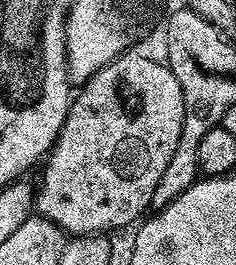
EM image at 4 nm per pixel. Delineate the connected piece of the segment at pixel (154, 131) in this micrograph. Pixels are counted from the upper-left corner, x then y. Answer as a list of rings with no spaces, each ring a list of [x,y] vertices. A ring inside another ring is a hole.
[[[126,54],[126,72],[122,72],[121,55],[91,74],[85,83],[82,93],[73,97],[62,132],[41,165],[42,185],[38,184],[36,188],[37,215],[50,220],[63,233],[74,236],[106,234],[111,231],[109,228],[122,228],[134,219],[145,217],[150,208],[152,190],[156,190],[156,182],[160,182],[164,166],[168,166],[168,158],[176,154],[176,142],[184,126],[184,94],[178,77],[165,63],[142,60],[138,64],[133,55]],[[118,76],[130,76],[133,85],[141,89],[142,108],[132,118],[122,116],[114,92],[102,92],[102,84],[118,84]]]

